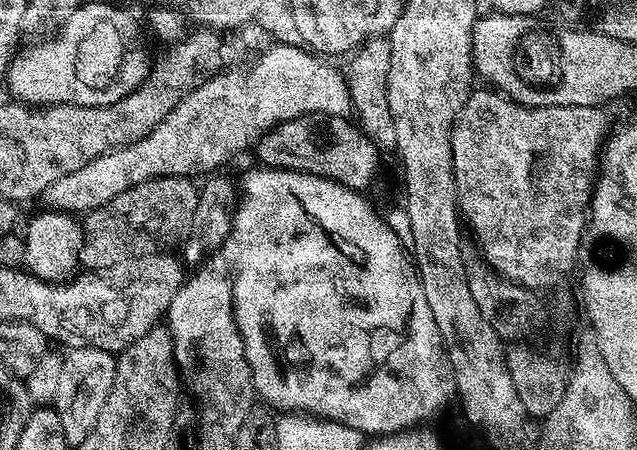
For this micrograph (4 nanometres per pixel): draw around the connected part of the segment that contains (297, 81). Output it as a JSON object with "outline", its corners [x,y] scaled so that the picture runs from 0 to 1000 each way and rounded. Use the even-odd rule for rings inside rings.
{"outline":[[[435,91],[399,131],[403,133],[386,158],[353,153],[314,184],[231,304],[162,340],[162,349],[149,349],[130,376],[93,393],[71,422],[69,458],[110,473],[151,469],[187,438],[187,429],[232,398],[257,389],[311,393],[320,380],[339,382],[377,336],[408,320],[427,282],[440,284],[471,256],[546,258],[554,247],[543,169],[493,116],[462,104],[454,91]]]}

